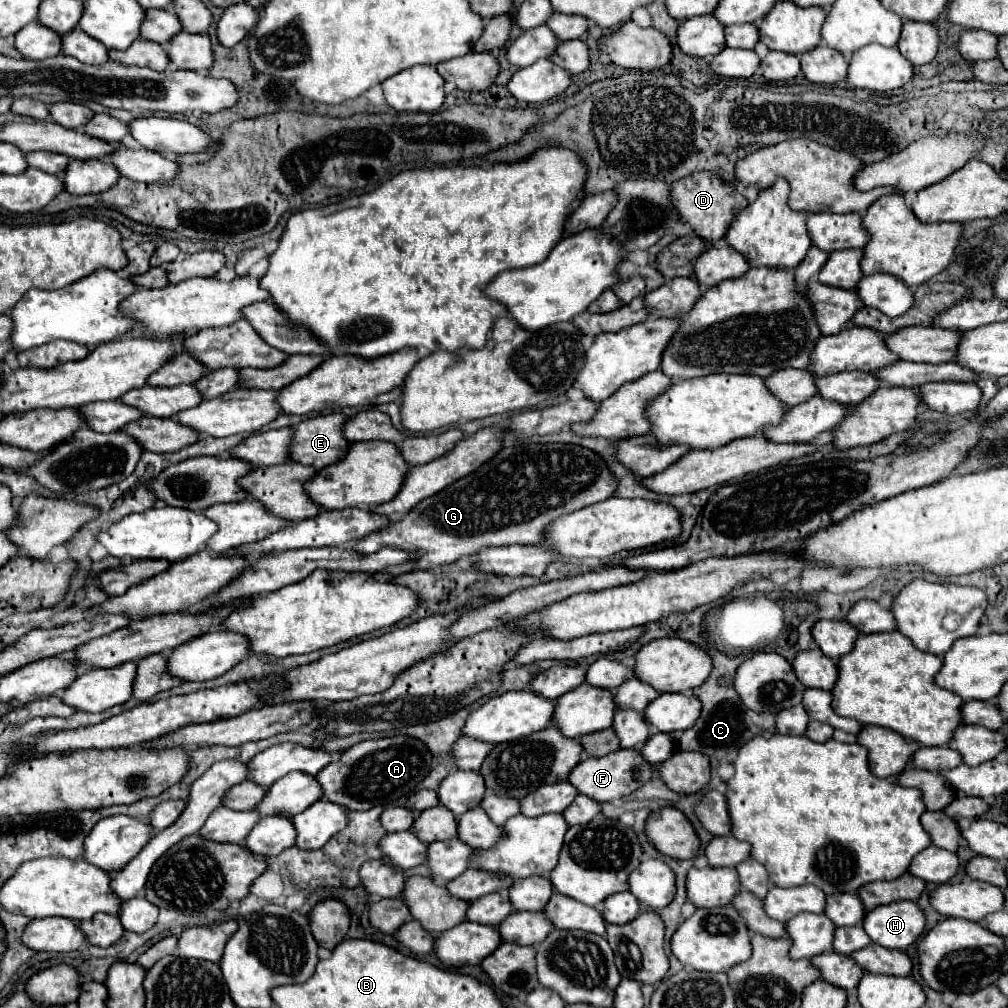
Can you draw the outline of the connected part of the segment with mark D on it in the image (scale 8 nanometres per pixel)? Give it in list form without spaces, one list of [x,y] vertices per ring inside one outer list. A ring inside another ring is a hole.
[[[694,172],[674,182],[670,188],[670,200],[674,202],[674,208],[678,210],[680,220],[684,224],[690,224],[694,234],[708,244],[714,244],[720,238],[724,238],[732,218],[748,206],[748,200],[732,184],[724,184],[712,172]]]

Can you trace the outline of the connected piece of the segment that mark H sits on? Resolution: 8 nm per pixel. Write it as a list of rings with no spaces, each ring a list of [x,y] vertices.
[[[890,902],[870,910],[864,918],[866,934],[884,948],[906,950],[924,932],[926,918],[916,902]]]

